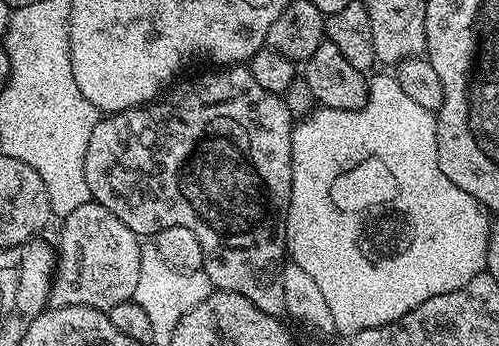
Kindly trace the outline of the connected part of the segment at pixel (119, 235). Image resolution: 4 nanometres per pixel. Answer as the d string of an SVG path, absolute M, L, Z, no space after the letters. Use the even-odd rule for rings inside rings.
M90 200L87 204L83 204L80 208L75 208L75 212L71 212L63 219L61 225L61 243L55 246L55 269L53 272L53 283L49 289L49 306L59 308L67 308L68 306L86 306L87 308L95 308L108 312L111 308L115 308L115 304L123 304L133 298L135 288L139 284L139 260L141 259L142 243L139 241L138 235L131 232L131 228L127 228L127 224L123 224L123 220L119 220L119 216L115 216L111 212L107 212L107 208L103 208L97 202Z

